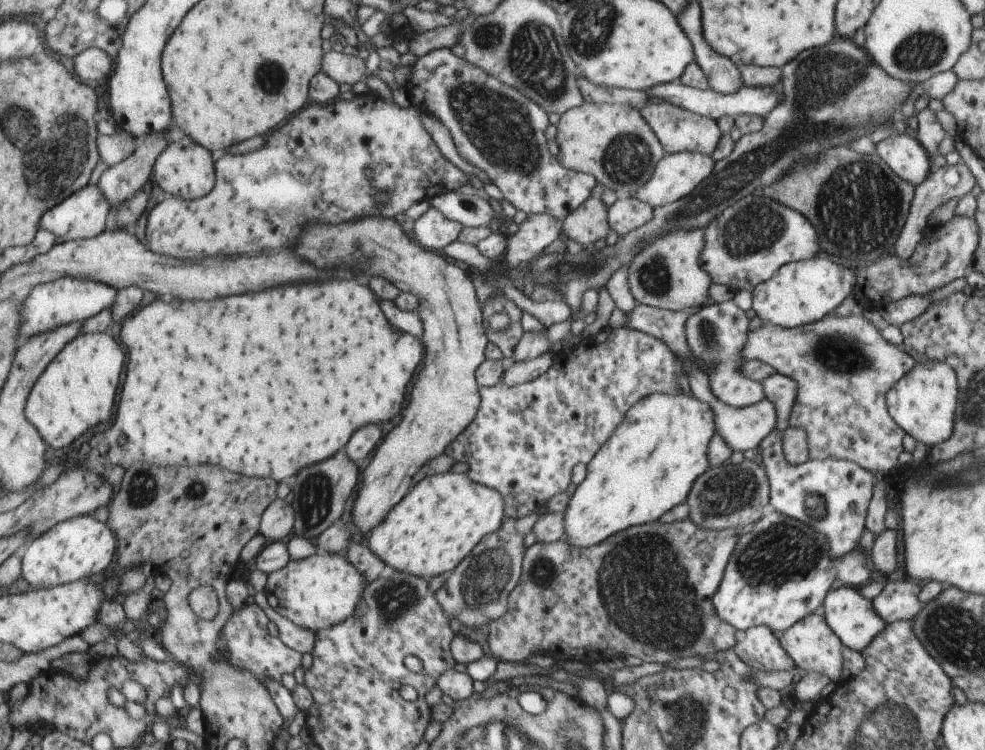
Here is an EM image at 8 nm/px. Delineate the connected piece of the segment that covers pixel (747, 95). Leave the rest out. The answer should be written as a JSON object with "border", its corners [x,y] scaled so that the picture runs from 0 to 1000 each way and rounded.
{"border":[[[687,107],[677,112],[667,113],[664,119],[656,123],[658,128],[670,129],[679,139],[717,155],[725,161],[733,155],[743,155],[747,157],[747,155],[753,152],[769,153],[776,157],[775,155],[782,151],[795,132],[793,113],[790,113],[788,119],[779,116],[762,117],[755,115],[752,120],[749,120],[749,124],[733,127],[721,117],[707,119],[694,113],[690,107]]]}

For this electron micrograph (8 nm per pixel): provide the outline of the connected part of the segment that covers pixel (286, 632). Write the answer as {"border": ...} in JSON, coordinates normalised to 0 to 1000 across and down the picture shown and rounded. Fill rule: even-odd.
{"border":[[[267,789],[258,795],[259,805],[262,805],[273,820],[273,824],[280,831],[284,841],[285,853],[298,868],[312,871],[320,867],[322,859],[322,845],[317,840],[299,832],[290,821],[287,821],[276,809],[273,796]]]}

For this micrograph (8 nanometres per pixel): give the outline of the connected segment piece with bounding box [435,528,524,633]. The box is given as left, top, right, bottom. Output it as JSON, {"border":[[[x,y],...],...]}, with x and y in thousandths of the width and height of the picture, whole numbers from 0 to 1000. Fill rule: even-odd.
{"border":[[[510,704],[494,715],[442,791],[452,819],[465,827],[473,844],[511,823],[516,816],[517,792],[528,777],[530,739],[528,712],[512,709]]]}

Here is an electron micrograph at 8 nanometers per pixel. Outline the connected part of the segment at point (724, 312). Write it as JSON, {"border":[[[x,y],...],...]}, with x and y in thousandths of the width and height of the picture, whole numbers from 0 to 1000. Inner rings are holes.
{"border":[[[741,400],[739,403],[719,404],[718,408],[703,417],[695,431],[695,451],[701,469],[709,477],[709,483],[721,488],[721,491],[717,493],[717,499],[720,499],[720,509],[723,512],[724,525],[728,528],[729,533],[744,544],[761,543],[777,531],[774,509],[761,505],[759,501],[752,499],[752,493],[755,491],[753,469],[755,469],[756,457],[759,455],[758,445],[761,443],[759,435],[760,429],[761,427],[757,423],[756,416],[754,416],[744,400]]]}

